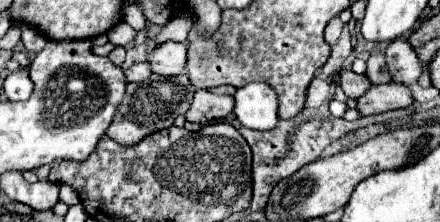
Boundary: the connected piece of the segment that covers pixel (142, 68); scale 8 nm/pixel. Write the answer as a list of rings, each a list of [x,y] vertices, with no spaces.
[[[139,62],[139,64],[133,64],[131,68],[125,70],[125,78],[127,78],[129,82],[143,82],[143,80],[147,80],[151,74],[153,74],[153,72],[151,72],[151,64],[149,64],[149,62]]]

